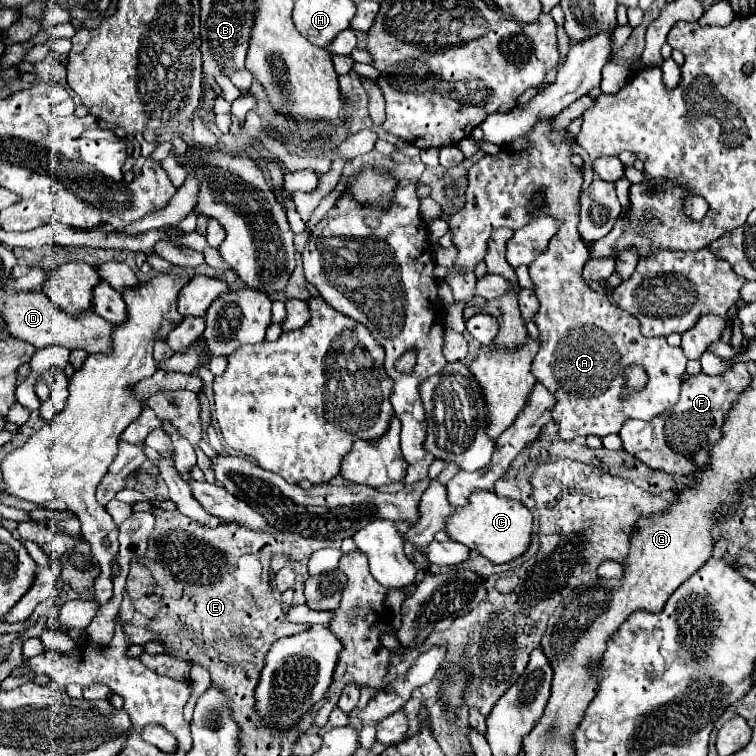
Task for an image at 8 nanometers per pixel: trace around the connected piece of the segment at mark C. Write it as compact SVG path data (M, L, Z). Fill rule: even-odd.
M479 490L471 494L467 506L453 510L453 516L449 518L445 530L453 540L477 550L491 562L505 564L527 552L533 536L533 514L517 500L501 498L495 492Z

